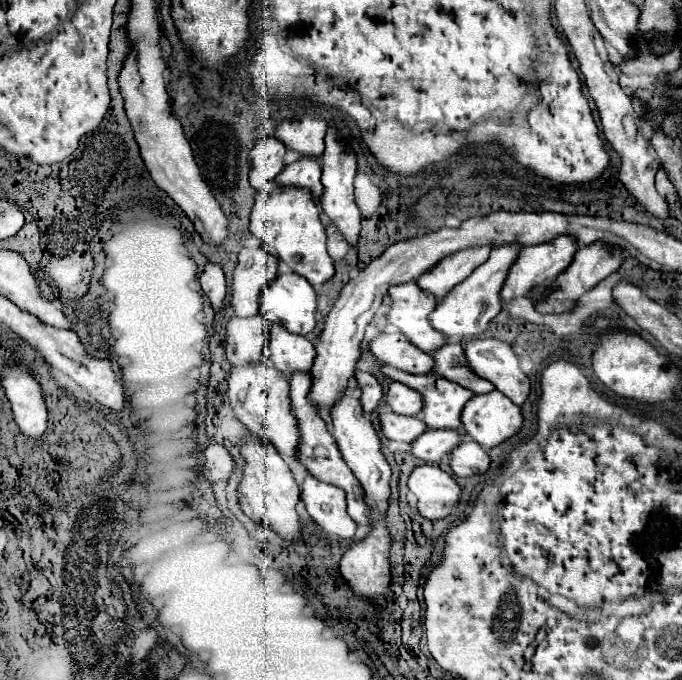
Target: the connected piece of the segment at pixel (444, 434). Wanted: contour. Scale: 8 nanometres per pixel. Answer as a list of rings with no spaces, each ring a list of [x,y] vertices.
[[[426,429],[420,437],[416,437],[410,443],[410,451],[414,457],[428,461],[428,463],[440,463],[448,457],[448,451],[460,443],[458,431],[448,429]]]

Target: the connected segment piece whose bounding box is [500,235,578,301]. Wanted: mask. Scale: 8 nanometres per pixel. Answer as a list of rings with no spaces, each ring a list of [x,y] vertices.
[[[560,235],[560,239],[554,239],[552,243],[540,243],[534,247],[522,247],[514,265],[510,267],[506,281],[502,285],[500,297],[504,301],[512,301],[518,297],[528,297],[532,289],[556,279],[556,275],[560,275],[570,263],[572,263],[572,255],[576,253],[576,239],[568,239],[568,235]]]

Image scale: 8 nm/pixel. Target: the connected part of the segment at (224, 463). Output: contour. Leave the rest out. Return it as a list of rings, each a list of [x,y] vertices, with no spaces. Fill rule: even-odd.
[[[212,443],[202,453],[206,457],[206,469],[202,469],[202,473],[210,483],[228,479],[234,473],[234,467],[236,467],[234,457],[228,453],[224,445]]]

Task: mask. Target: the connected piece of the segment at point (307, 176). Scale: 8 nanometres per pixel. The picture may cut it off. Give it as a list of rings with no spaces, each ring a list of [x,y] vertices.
[[[298,159],[292,165],[286,165],[286,169],[276,177],[274,185],[280,189],[286,187],[300,187],[300,189],[308,189],[314,203],[320,201],[322,195],[322,187],[320,187],[320,165],[316,159]]]

